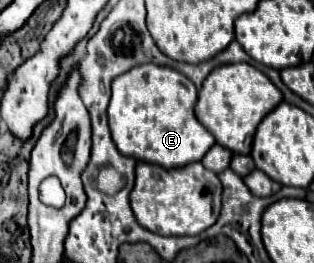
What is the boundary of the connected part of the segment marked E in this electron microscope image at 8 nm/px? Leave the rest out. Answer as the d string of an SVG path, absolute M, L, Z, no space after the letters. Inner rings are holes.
M144 63L118 75L112 81L108 121L120 153L136 157L138 161L162 165L164 169L200 161L214 145L214 137L194 115L196 97L198 91L194 83L170 67Z

